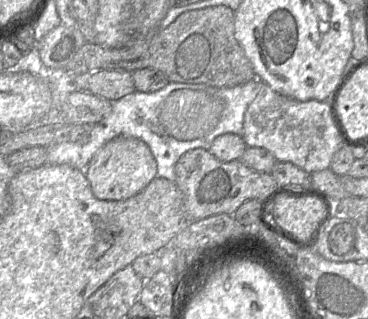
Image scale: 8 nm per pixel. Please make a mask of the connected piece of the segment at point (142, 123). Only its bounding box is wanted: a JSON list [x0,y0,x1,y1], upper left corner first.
[45,77,260,182]

